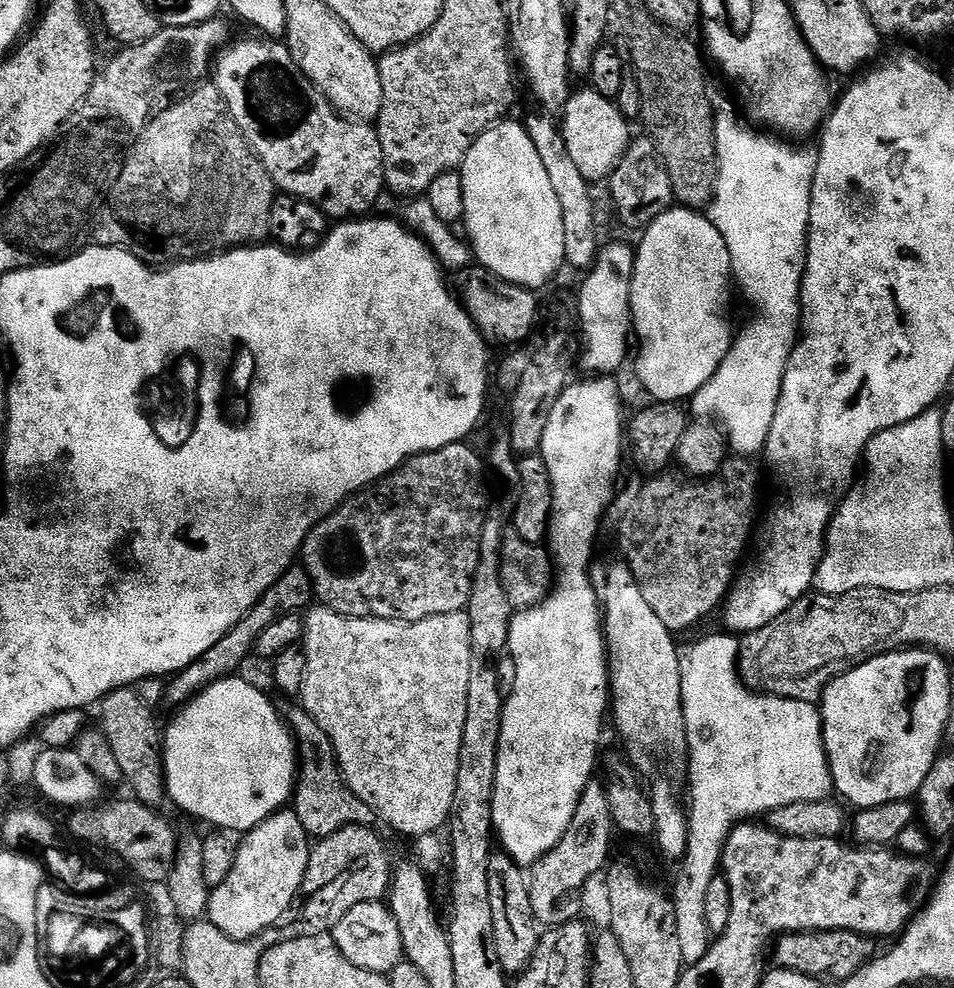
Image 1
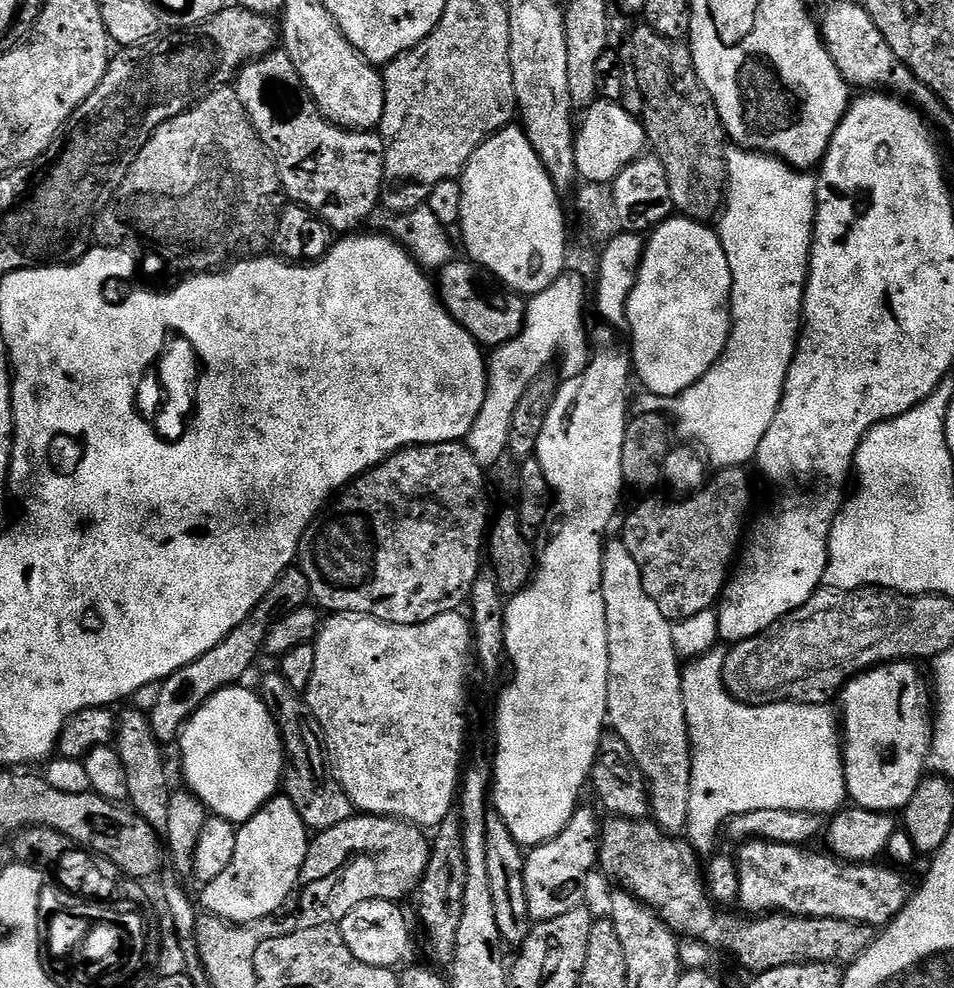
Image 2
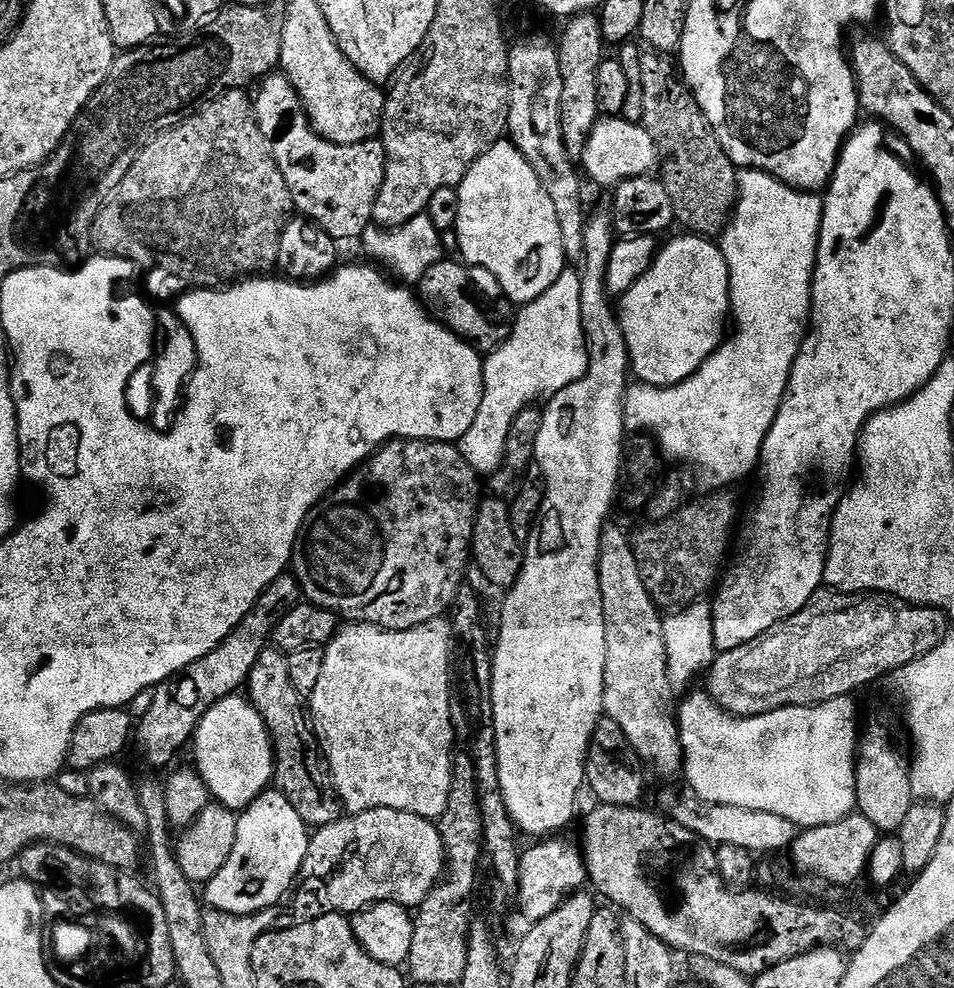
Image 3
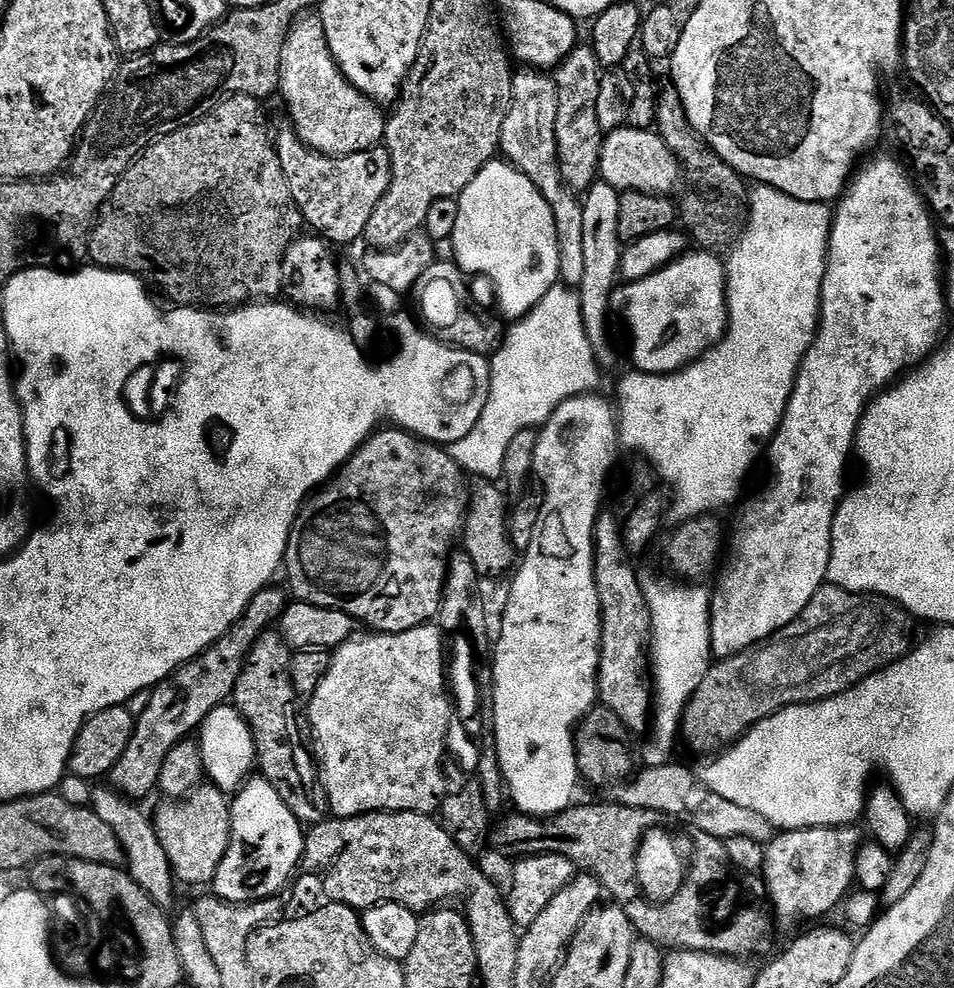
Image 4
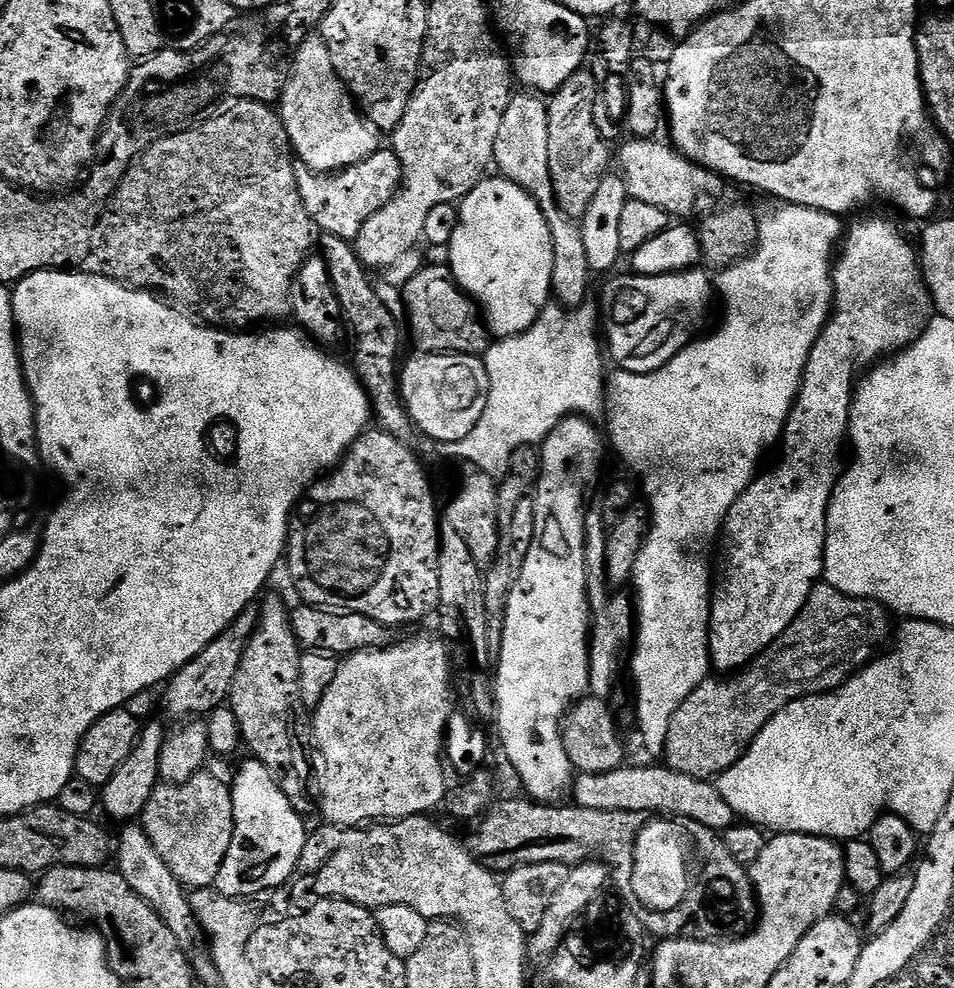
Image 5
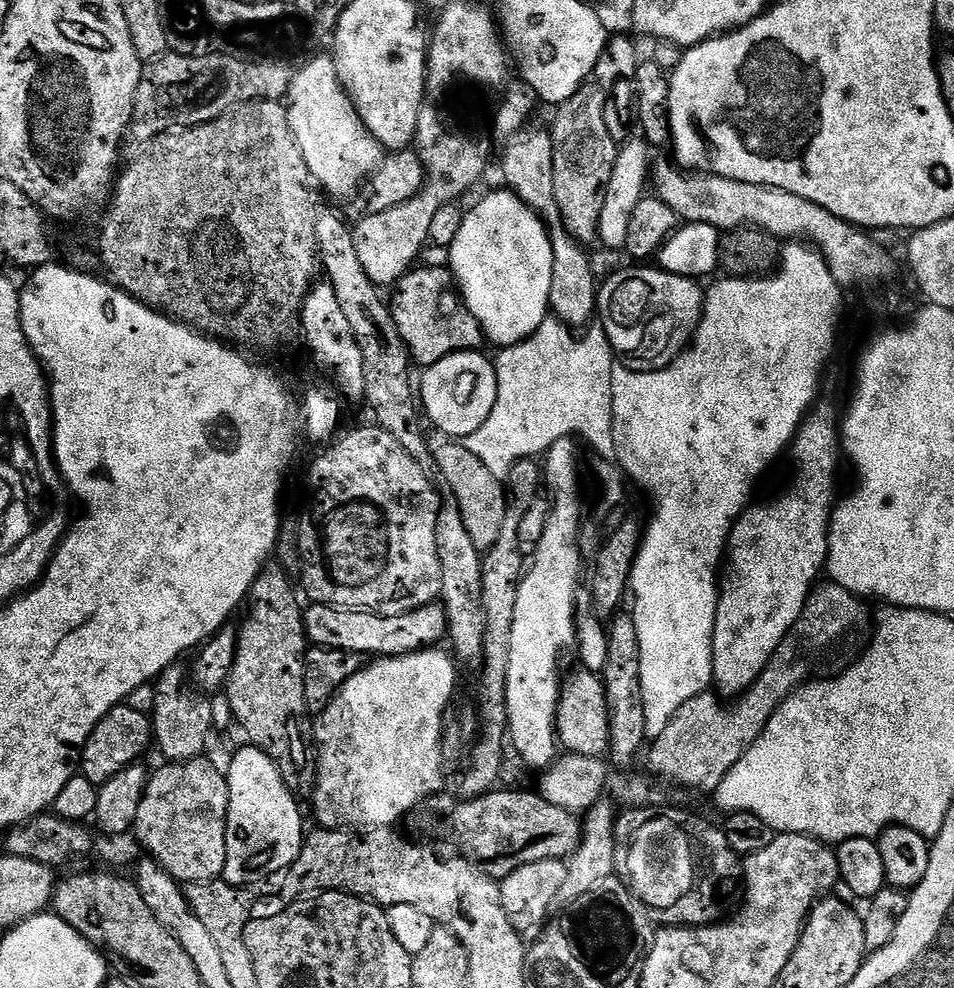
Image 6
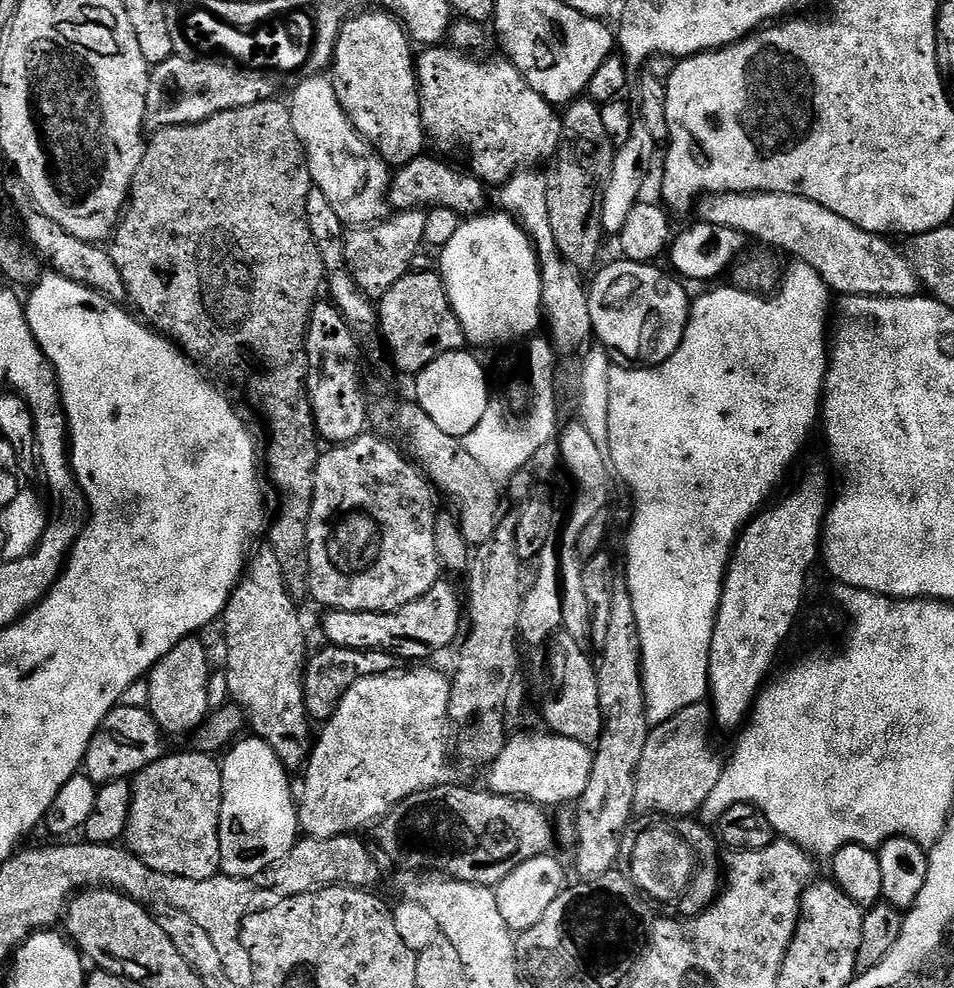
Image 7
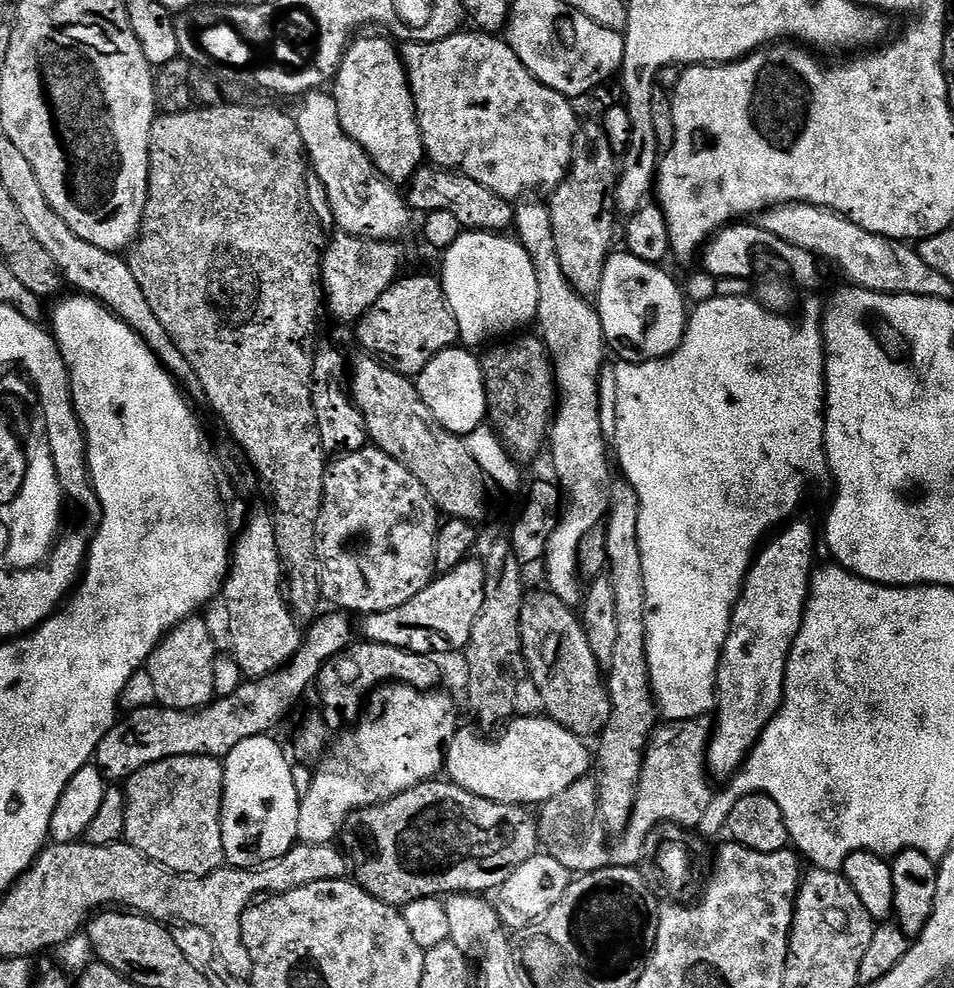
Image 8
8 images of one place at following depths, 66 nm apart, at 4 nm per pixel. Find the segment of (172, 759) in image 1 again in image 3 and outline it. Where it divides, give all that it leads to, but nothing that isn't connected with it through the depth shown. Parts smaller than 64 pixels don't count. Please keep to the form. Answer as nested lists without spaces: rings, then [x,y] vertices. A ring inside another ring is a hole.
[[[243,695],[228,696],[222,702],[218,702],[215,708],[200,719],[200,725],[196,728],[194,748],[196,744],[196,761],[194,767],[204,780],[211,799],[223,808],[243,810],[250,806],[273,783],[274,757],[272,754],[272,739],[268,737],[268,727],[262,722],[258,710],[252,701]]]

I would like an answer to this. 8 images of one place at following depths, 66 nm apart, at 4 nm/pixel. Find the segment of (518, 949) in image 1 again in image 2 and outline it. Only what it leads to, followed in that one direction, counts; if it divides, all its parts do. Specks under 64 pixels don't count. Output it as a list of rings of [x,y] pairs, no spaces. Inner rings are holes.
[[[494,808],[486,814],[486,870],[489,871],[490,890],[493,891],[495,921],[501,939],[508,945],[522,944],[530,931],[526,910],[525,853],[512,836],[502,816]]]

